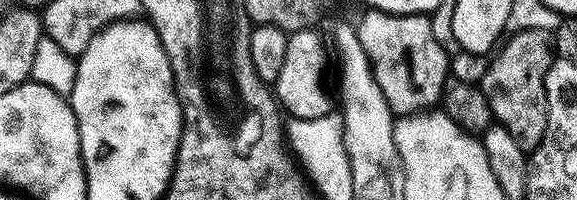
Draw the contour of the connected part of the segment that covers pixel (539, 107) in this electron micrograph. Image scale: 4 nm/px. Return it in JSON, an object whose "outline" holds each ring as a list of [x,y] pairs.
{"outline":[[[520,28],[508,39],[509,42],[505,41],[492,54],[479,84],[493,112],[494,122],[511,131],[511,139],[515,139],[521,149],[532,151],[539,147],[547,131],[545,76],[553,62],[555,37],[548,29]]]}

